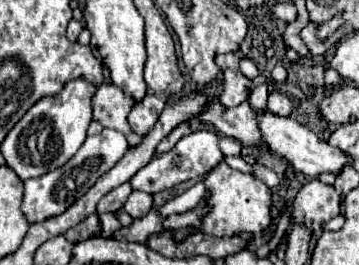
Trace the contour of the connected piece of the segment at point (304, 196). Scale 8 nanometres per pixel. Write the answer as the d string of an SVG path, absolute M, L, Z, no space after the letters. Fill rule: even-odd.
M318 179L308 181L294 197L290 211L294 225L306 225L308 231L314 235L320 233L324 223L340 213L340 195L332 185L324 185Z

